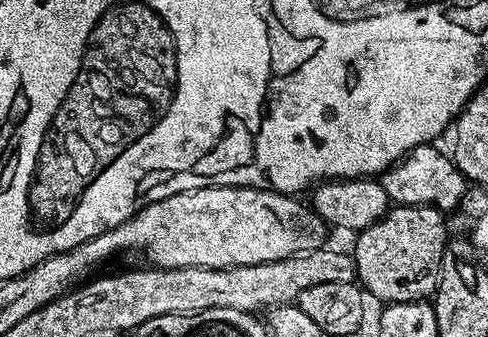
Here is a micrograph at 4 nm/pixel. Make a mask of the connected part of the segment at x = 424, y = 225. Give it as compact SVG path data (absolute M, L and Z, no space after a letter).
M423 203L407 207L394 205L380 222L368 225L364 230L357 232L355 239L358 240L355 241L354 248L352 248L354 270L357 282L364 288L365 294L375 295L380 301L379 304L382 305L429 300L438 290L442 258L448 246L446 219L447 216L443 212Z

